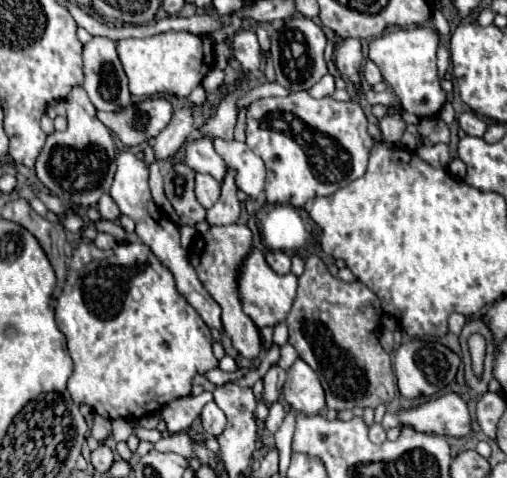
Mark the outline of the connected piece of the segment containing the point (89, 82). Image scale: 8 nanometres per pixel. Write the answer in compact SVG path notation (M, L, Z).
M94 36L90 44L84 46L84 90L90 96L92 104L96 110L106 110L106 112L118 112L130 106L130 92L128 92L128 80L122 70L122 64L116 54L116 42Z

